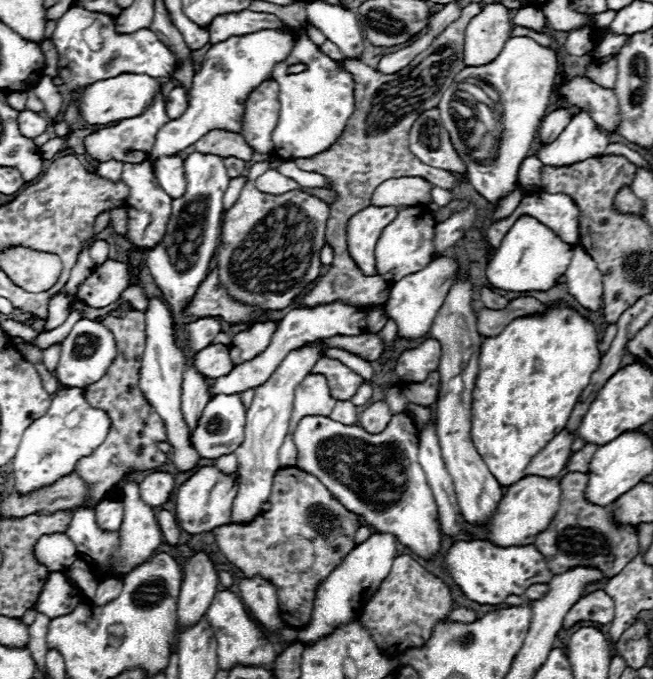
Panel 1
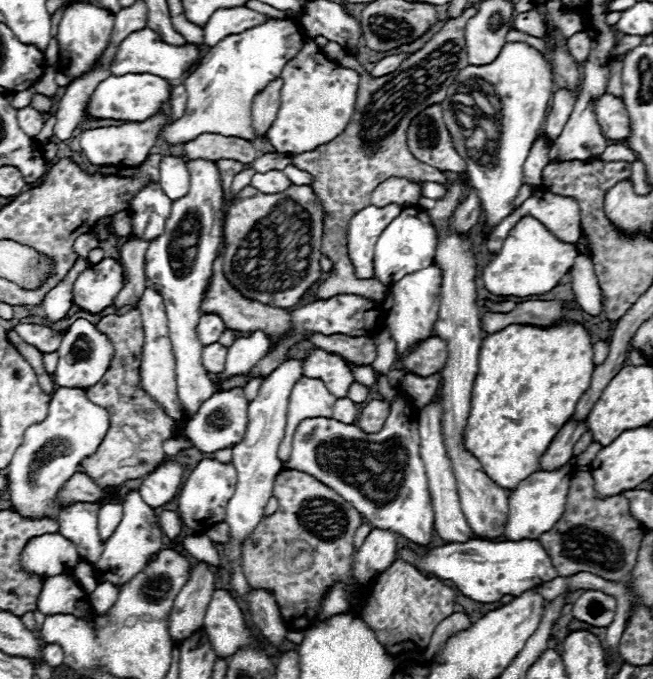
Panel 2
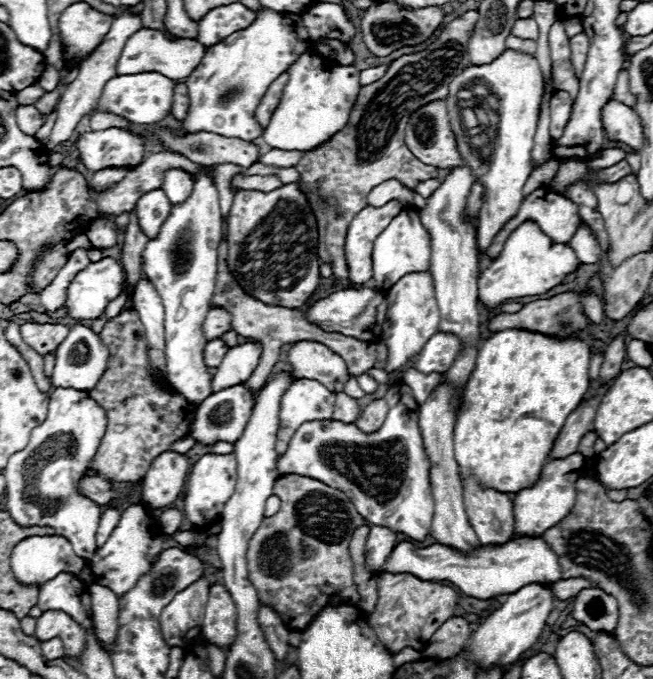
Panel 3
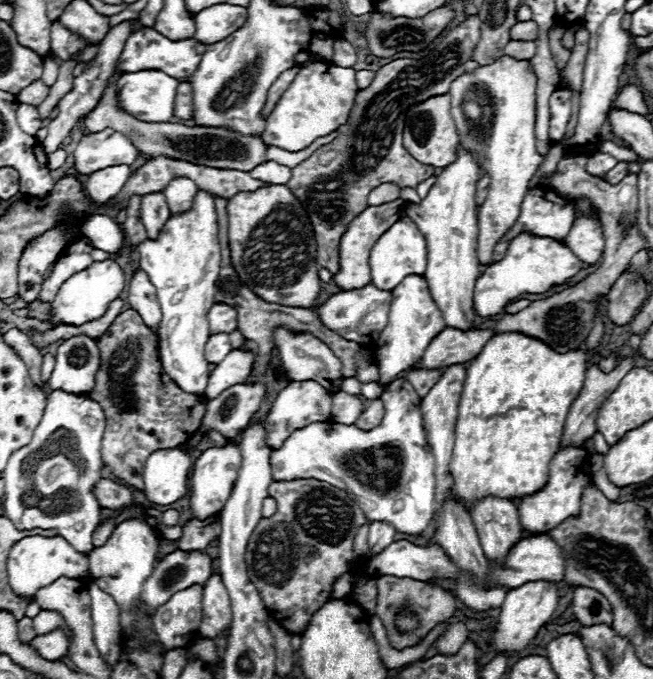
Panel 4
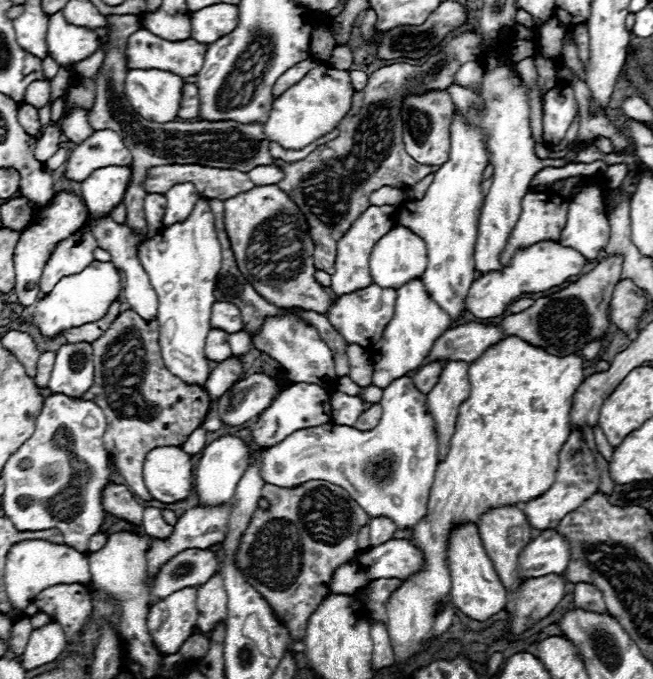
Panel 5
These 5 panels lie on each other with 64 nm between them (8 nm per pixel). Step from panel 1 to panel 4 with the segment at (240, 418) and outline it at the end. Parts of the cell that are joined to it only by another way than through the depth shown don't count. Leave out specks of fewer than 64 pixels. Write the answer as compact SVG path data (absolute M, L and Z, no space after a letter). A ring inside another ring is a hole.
M252 382L236 384L220 396L206 400L206 412L198 432L208 434L208 430L216 430L224 438L234 440L260 410L264 394L264 386L260 382Z

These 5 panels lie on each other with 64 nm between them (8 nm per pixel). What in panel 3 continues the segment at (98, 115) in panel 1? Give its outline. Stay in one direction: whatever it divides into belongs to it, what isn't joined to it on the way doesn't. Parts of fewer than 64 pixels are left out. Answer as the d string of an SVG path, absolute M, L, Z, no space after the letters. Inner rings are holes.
M140 72L140 74L126 74L126 76L114 76L110 78L96 104L96 112L112 112L116 116L122 116L136 124L154 124L162 120L172 106L172 94L174 94L174 80L158 74L158 72Z

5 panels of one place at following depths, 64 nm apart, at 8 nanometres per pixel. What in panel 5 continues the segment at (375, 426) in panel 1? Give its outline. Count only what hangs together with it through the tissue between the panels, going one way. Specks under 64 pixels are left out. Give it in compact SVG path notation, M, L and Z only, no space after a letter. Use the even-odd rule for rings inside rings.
M372 404L372 406L356 420L354 428L358 428L358 430L370 430L370 428L374 428L374 426L378 424L380 416L382 416L382 406L380 406L380 404Z

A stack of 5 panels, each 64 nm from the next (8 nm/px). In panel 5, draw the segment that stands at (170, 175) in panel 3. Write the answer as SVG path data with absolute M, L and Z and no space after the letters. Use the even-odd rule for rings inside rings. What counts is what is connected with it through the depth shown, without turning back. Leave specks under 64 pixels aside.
M182 182L182 184L174 184L166 194L166 216L164 216L164 226L170 226L178 220L186 220L186 216L190 216L194 204L198 202L198 190L194 188L192 182Z

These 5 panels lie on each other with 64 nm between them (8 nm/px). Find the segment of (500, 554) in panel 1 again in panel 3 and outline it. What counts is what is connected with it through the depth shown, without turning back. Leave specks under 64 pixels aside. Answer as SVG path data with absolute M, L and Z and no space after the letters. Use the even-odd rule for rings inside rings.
M514 538L500 546L472 548L468 554L462 554L444 544L432 544L428 548L416 548L410 542L402 542L390 554L386 562L386 572L410 572L422 580L450 580L466 596L488 600L500 594L514 594L528 584L546 584L550 580L560 580L558 556L548 548L542 538Z

